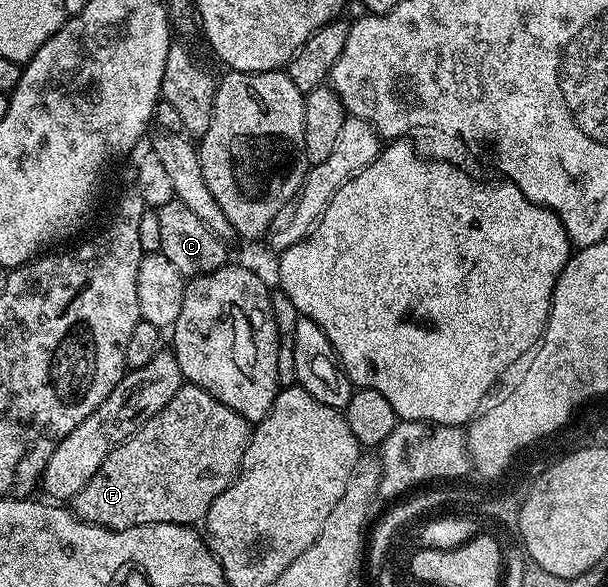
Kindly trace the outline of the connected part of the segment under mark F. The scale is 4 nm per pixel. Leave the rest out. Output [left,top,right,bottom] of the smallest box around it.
[74,383,253,529]

